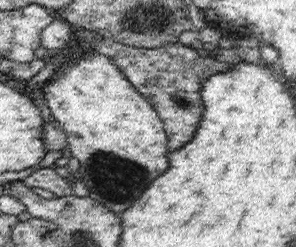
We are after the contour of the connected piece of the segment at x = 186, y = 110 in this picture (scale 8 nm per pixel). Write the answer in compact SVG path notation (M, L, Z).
M84 29L76 31L77 45L84 47L88 53L100 53L114 61L126 75L128 81L138 92L147 97L164 126L168 140L168 151L178 150L196 134L198 122L202 120L203 100L201 90L204 81L220 71L229 71L235 64L218 62L210 56L198 56L192 46L183 43L169 43L158 48L134 47L104 38L101 34Z

